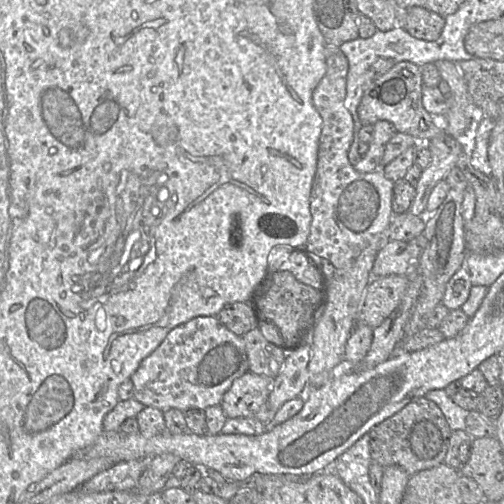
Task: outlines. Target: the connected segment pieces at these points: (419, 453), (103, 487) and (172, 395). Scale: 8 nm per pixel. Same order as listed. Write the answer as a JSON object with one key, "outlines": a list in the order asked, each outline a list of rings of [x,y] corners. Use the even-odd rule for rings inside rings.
{"outlines":[[[[425,396],[419,397],[370,430],[370,456],[384,468],[398,465],[412,476],[444,463],[451,433],[438,405]]],[[[142,460],[115,463],[83,483],[78,489],[86,493],[107,491],[136,491],[138,480],[143,472]]],[[[199,316],[173,328],[163,342],[142,360],[130,380],[134,386],[134,399],[145,407],[161,411],[175,408],[184,413],[190,409],[204,411],[207,407],[220,405],[233,381],[247,371],[248,360],[242,336],[227,329],[216,316]]]]}

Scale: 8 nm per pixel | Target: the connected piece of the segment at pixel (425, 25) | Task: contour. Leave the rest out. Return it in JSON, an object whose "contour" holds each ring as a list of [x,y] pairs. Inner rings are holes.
{"contour":[[[420,6],[399,10],[399,24],[413,37],[436,41],[445,26],[445,17]]]}

